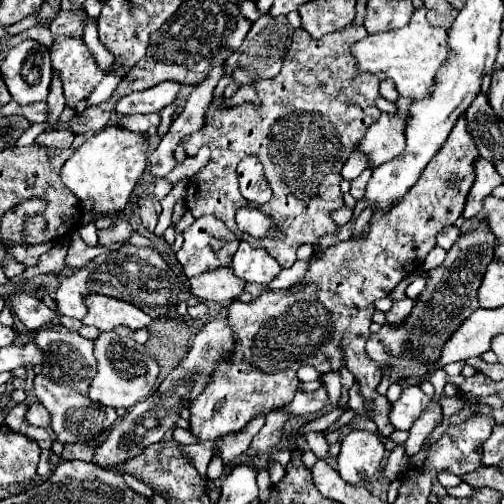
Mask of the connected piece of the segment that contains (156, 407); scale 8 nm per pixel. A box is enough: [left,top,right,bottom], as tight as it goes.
[94,319,232,467]

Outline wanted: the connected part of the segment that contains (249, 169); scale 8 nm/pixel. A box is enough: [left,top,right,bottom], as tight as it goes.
[238,155,272,205]

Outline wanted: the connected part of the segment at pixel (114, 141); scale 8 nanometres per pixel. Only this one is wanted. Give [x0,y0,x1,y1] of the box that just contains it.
[60,125,148,223]

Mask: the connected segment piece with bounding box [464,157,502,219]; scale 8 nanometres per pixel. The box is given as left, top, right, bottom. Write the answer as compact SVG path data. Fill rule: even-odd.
M478 157L474 161L474 185L466 197L466 209L464 209L464 217L470 219L472 215L480 213L482 207L482 199L486 195L492 193L494 187L498 187L502 183L502 177L498 175L496 167L486 161L484 157Z

